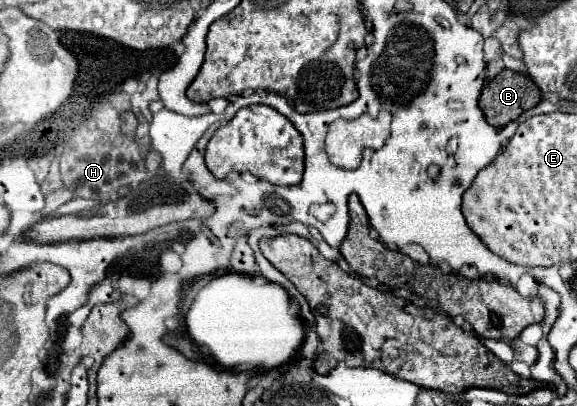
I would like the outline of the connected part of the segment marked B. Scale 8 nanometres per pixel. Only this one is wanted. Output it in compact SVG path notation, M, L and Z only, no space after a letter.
M504 69L484 85L480 107L484 109L488 123L504 127L510 121L516 121L524 111L536 107L540 99L542 91L528 75Z

